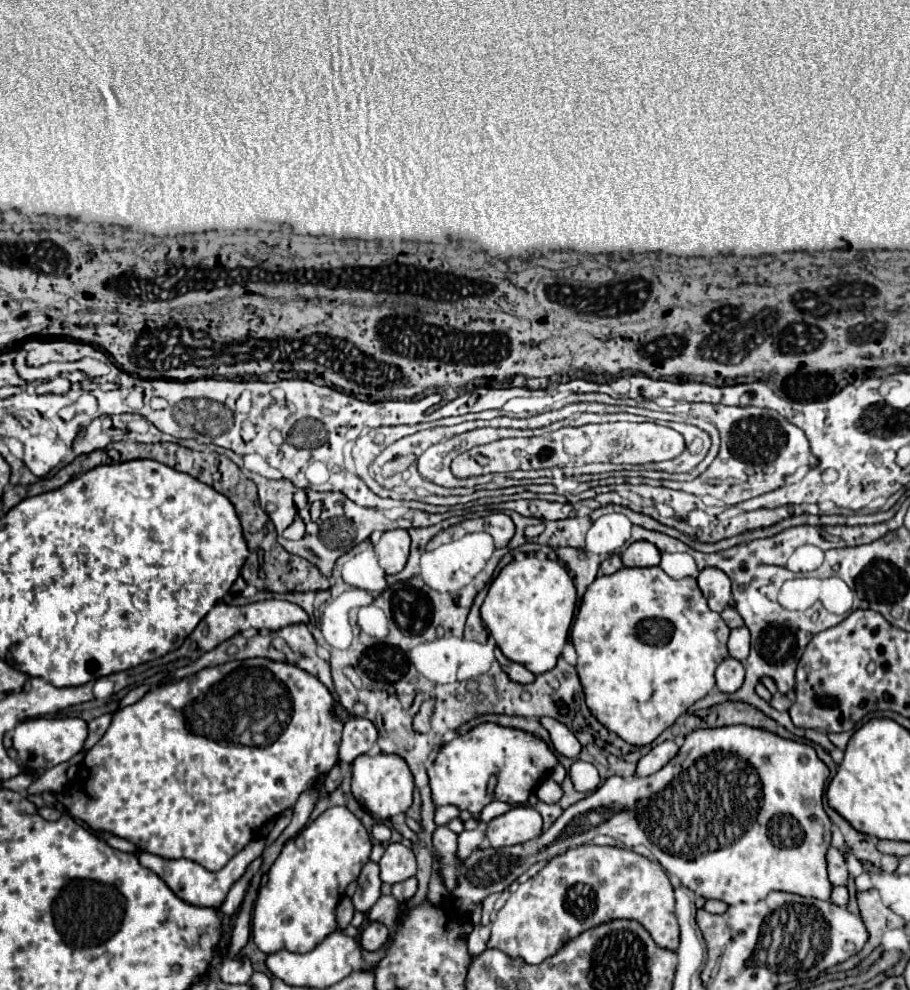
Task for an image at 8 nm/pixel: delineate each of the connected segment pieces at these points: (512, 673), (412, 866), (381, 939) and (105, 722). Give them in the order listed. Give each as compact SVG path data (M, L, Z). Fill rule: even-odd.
M497 653L497 661L501 663L501 667L505 669L505 673L509 675L509 677L513 677L513 681L517 681L517 683L529 683L529 681L533 681L533 673L531 671L527 671L521 663L515 663L515 661L509 661L503 653Z
M391 843L381 857L381 881L399 883L413 877L417 871L417 861L413 857L411 847L403 843Z
M369 923L361 933L361 947L367 951L377 951L389 937L389 929L383 923Z
M105 713L105 715L101 715L101 717L97 717L97 719L93 719L89 723L89 737L85 741L85 749L91 749L105 735L105 731L107 731L107 727L111 723L111 717L113 717L111 713Z

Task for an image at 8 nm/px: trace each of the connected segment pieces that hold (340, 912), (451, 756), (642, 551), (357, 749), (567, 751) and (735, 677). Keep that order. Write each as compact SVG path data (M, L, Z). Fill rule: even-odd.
M345 895L345 897L341 899L341 903L337 905L337 923L339 923L339 927L341 927L341 929L343 929L343 927L347 927L347 925L351 923L353 913L355 913L353 903L351 903L351 899Z
M481 723L469 733L445 743L437 751L437 759L427 773L437 807L457 805L459 809L471 811L473 817L479 819L481 809L493 799L505 801L509 805L525 805L529 795L533 795L533 791L547 777L547 771L555 765L557 757L537 735L529 735L495 723ZM491 775L497 775L497 787L493 795L487 793Z
M635 541L621 553L625 567L653 567L661 561L661 551L649 541Z
M353 717L343 725L343 739L339 745L339 761L351 763L357 755L367 753L377 741L375 725L365 717Z
M541 717L539 719L541 725L549 731L551 735L551 741L553 741L553 747L557 753L565 755L565 757L577 757L579 751L581 751L581 743L577 741L577 737L557 719L551 719L551 717Z
M725 657L715 671L717 689L723 693L735 693L743 685L743 677L745 677L743 665L733 657Z

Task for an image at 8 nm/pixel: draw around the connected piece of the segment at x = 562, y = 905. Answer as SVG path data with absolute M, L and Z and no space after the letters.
M581 845L553 857L535 877L521 883L519 889L509 895L507 903L497 911L497 917L491 923L491 939L487 947L499 949L509 957L521 957L529 965L537 965L557 953L561 945L565 945L579 933L611 919L635 919L651 933L653 941L659 947L677 951L679 923L675 919L675 897L671 881L661 865L631 849Z

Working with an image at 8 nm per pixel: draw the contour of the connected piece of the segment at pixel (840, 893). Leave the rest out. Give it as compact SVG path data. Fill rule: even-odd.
M835 885L835 887L831 889L831 901L833 901L835 905L839 905L839 907L845 907L847 901L849 901L847 889L845 889L843 885Z

